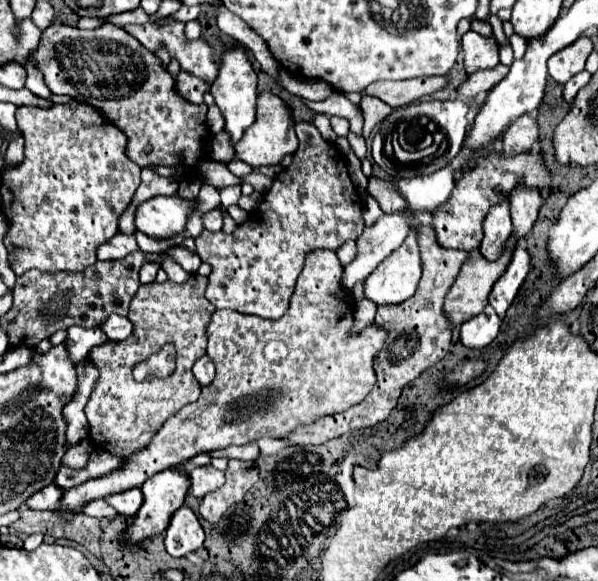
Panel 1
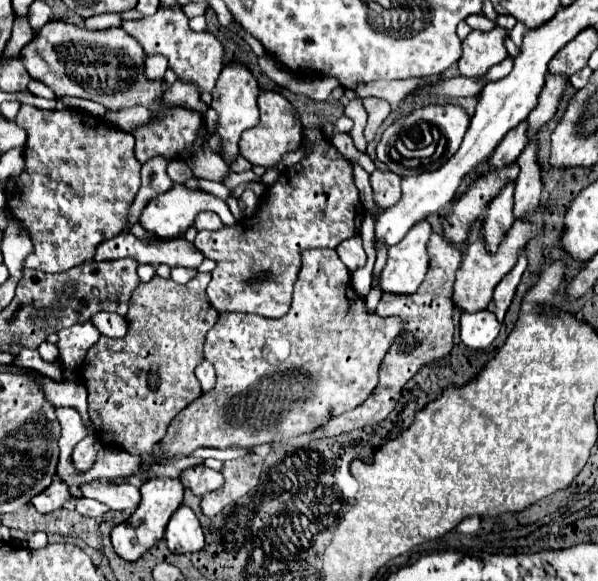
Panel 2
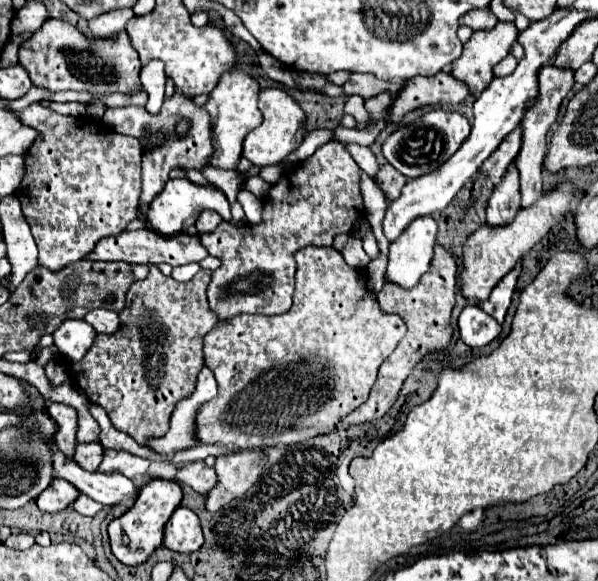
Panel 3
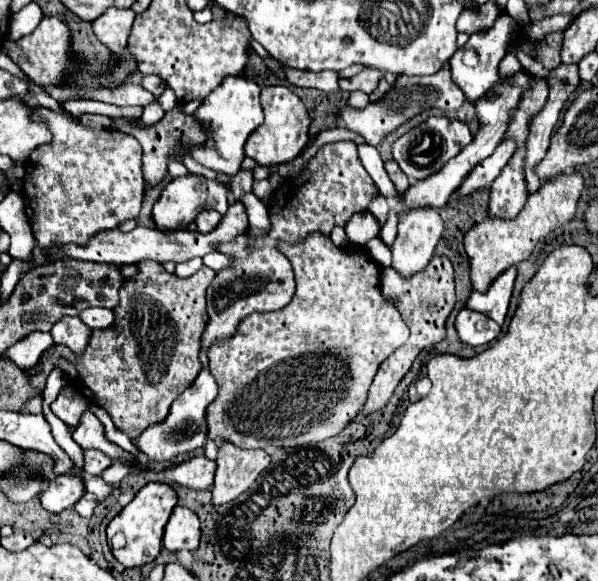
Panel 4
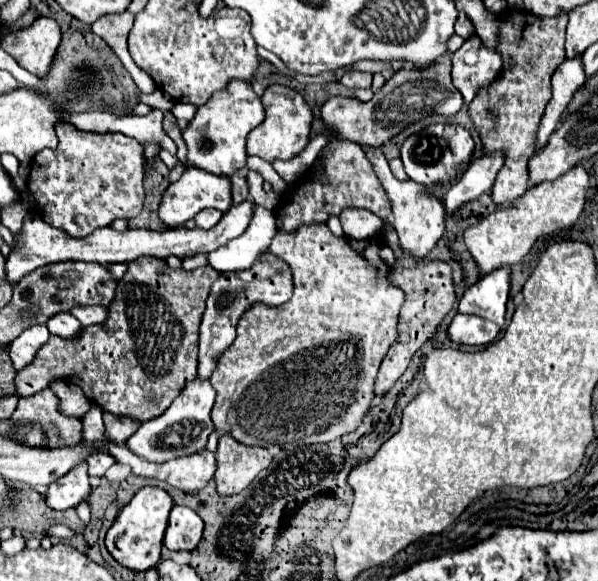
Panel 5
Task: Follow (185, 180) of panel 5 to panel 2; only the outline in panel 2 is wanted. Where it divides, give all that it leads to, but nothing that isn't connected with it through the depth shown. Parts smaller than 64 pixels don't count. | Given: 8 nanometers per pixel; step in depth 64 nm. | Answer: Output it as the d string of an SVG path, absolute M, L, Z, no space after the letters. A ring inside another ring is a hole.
M174 184L172 190L168 190L168 192L156 196L156 198L152 198L152 200L146 204L144 212L140 214L140 224L142 224L142 228L144 228L146 232L150 232L152 236L162 238L162 240L170 240L170 238L176 238L176 236L184 236L186 230L194 224L194 218L196 218L202 210L212 210L212 212L216 212L216 214L220 216L220 220L222 220L224 226L236 224L236 218L232 216L232 212L228 210L228 206L226 206L224 200L220 200L220 198L208 194L208 192L202 192L202 190L188 190L188 188L182 186L182 184Z

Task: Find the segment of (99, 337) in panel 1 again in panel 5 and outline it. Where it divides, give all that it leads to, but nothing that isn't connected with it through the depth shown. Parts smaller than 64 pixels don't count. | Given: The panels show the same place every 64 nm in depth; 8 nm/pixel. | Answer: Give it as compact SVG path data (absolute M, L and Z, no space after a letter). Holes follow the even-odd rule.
M66 312L52 316L50 322L48 322L50 334L60 336L60 338L64 338L64 340L78 340L82 328L84 328L84 326L82 326L72 314L66 314Z

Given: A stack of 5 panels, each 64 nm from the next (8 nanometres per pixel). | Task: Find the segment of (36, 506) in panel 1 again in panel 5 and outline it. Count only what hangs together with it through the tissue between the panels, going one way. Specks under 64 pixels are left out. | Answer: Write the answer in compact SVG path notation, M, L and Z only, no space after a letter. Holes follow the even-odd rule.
M86 462L76 464L68 476L60 476L60 480L52 482L46 492L46 504L52 510L68 510L78 506L86 494L90 492L90 478L88 478Z

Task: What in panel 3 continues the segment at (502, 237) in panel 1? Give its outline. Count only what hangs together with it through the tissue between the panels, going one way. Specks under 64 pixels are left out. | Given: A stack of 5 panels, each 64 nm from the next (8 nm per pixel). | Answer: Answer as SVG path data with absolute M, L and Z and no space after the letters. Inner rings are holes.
M514 164L508 166L502 182L492 190L486 206L486 224L504 226L514 220L520 210L520 178Z

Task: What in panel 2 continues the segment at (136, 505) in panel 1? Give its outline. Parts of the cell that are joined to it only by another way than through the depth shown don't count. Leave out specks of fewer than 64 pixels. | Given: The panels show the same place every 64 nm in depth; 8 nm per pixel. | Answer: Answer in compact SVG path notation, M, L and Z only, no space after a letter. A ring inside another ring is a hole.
M94 480L82 486L82 492L86 498L94 498L102 504L106 504L112 510L120 512L134 512L140 504L140 490L132 486L130 482L106 482L106 480Z

